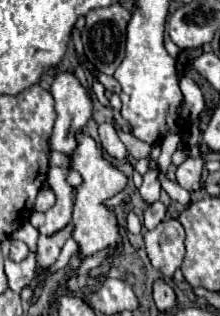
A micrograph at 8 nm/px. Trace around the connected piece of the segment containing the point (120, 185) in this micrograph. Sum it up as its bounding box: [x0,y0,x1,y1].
[50,130,128,264]

